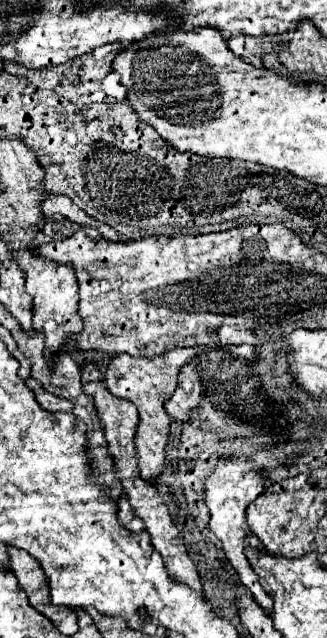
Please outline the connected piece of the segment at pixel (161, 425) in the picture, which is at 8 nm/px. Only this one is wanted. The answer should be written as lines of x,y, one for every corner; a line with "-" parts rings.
191,347
191,348
173,348
171,352
159,354
157,360
133,360
133,362
111,362
107,372
105,372
105,386
119,398
127,398
129,402
133,402
139,410
139,426
137,426
137,434
135,434
135,446
137,446
137,460
139,460
139,470
141,476
145,480
157,478
159,474
163,474
167,462
165,462
165,448
171,440
171,418
167,416
165,408
163,408
163,400
167,400
167,396
171,396
171,392
175,390
177,384
177,376
179,376
179,368
187,362
191,362
193,358
197,358
207,353
207,347

